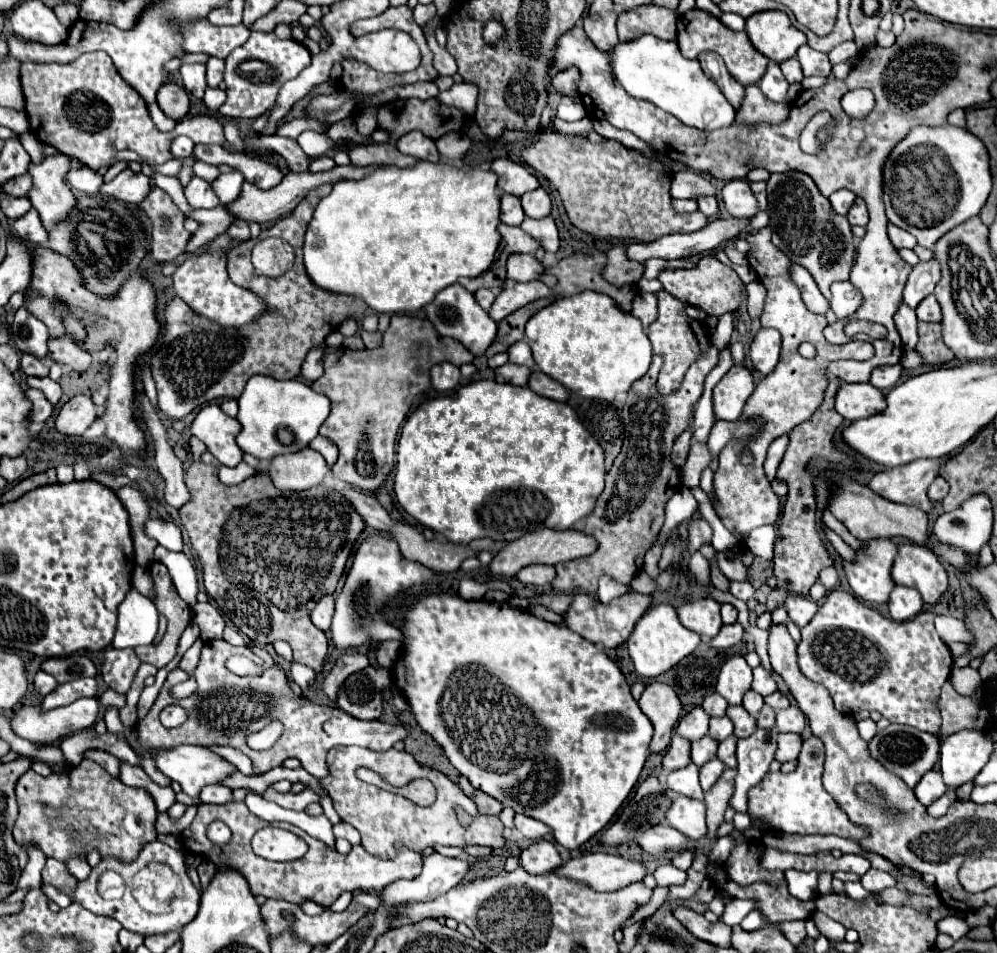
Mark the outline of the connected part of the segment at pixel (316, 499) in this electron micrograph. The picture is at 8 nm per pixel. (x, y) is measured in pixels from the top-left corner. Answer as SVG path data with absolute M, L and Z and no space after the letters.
M193 461L185 471L185 483L191 489L193 499L191 505L179 509L181 525L203 565L205 591L251 641L257 645L267 645L279 639L287 641L297 663L311 667L317 675L323 673L329 641L325 633L311 623L309 613L323 595L335 593L353 545L367 527L363 517L335 489L323 485L307 491L279 491L273 487L273 481L265 471L255 471L255 475L243 483L229 487L219 481L217 471L215 465Z

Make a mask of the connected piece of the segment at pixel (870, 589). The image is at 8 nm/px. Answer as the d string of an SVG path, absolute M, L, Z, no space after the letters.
M879 539L869 541L869 547L857 553L855 563L843 561L849 585L859 599L873 605L889 601L889 593L895 587L891 581L891 565L895 553L895 543L889 539Z

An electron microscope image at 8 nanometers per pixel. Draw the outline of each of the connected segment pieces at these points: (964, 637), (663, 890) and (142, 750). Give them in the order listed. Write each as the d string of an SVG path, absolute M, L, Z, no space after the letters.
M937 615L935 617L935 629L939 633L939 637L949 645L953 641L959 643L973 643L975 637L971 637L967 625L961 619L955 617L945 617L945 615Z
M657 887L655 891L653 891L653 897L651 897L651 901L643 907L643 909L639 909L639 913L634 913L624 924L622 930L629 925L639 921L639 919L643 919L647 916L653 915L665 901L667 901L667 887Z
M109 707L107 713L105 713L105 723L107 723L107 731L109 733L115 733L119 737L123 737L131 749L141 755L141 757L151 757L155 767L167 775L171 781L177 781L183 791L191 797L197 797L199 795L199 789L203 785L209 785L209 783L221 783L221 779L225 779L229 773L235 771L233 765L227 765L221 757L215 757L215 753L211 753L207 747L195 747L195 745L179 745L179 747L173 747L173 749L151 749L151 747L145 747L139 743L137 739L137 731L133 727L125 727L121 721L119 721L119 713L115 707Z

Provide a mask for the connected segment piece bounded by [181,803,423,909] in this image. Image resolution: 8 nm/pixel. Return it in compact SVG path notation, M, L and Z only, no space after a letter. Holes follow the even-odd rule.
M245 803L199 805L197 817L191 823L191 827L181 833L181 841L183 841L183 849L189 853L201 855L205 859L211 859L211 855L213 855L215 865L229 865L229 867L241 871L245 875L245 879L249 881L253 895L263 895L269 899L283 899L289 903L303 903L309 899L325 909L329 909L331 903L345 891L349 891L349 893L355 893L355 891L381 893L387 885L391 885L399 879L415 879L423 867L423 855L415 853L413 849L409 849L401 843L397 843L397 855L393 859L371 857L365 849L351 849L347 855L341 855L339 851L327 847L323 841L309 837L303 829L299 829L291 823L275 823L275 825L285 827L285 829L293 831L295 835L299 835L301 839L305 839L309 845L309 851L305 853L305 857L301 857L297 861L287 861L287 863L267 861L267 859L255 855L251 849L251 837L255 835L255 831L259 831L261 827L267 827L267 825L273 825L273 823L267 823L267 821L255 817L247 809ZM215 819L221 819L231 829L231 841L227 845L213 843L213 849L211 849L211 841L207 837L207 825L213 823Z

